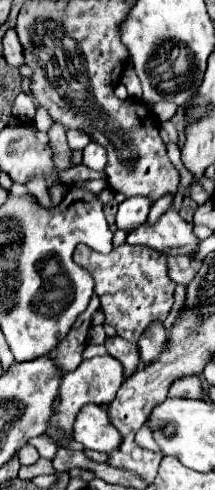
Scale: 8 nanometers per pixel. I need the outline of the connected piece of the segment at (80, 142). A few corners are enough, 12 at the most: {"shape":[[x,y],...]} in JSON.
{"shape":[[68,130],[72,150],[84,150],[90,136],[80,130]]}

